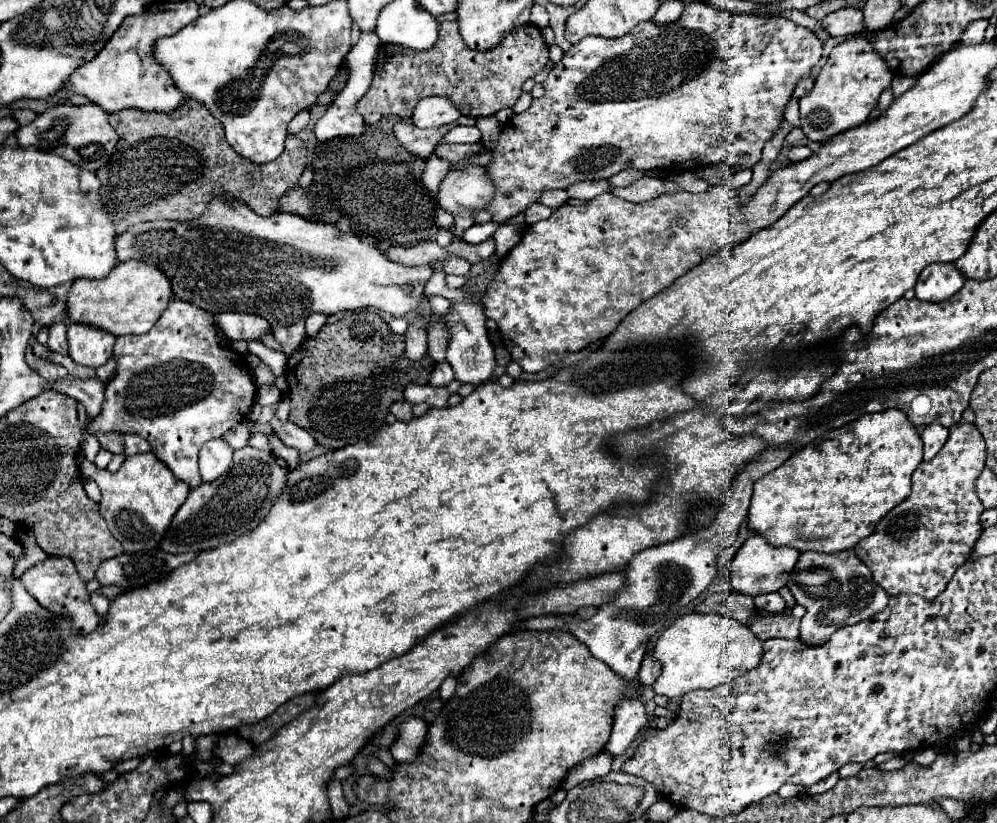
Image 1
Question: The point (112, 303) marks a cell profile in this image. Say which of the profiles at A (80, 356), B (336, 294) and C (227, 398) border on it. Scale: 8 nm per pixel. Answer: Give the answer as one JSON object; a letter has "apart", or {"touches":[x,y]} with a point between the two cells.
{"A":{"touches":[95,326]},"B":{"touches":[156,267]},"C":{"touches":[151,327]}}

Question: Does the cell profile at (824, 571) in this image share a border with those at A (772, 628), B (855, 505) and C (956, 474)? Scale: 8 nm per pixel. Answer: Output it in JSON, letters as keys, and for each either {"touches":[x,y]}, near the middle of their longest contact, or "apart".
{"A":{"touches":[799,628]},"B":{"touches":[825,551]},"C":{"touches":[870,573]}}

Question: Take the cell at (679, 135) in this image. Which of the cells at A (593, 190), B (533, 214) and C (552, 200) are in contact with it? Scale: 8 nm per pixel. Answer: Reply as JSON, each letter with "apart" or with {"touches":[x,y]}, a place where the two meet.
{"A":{"touches":[586,180]},"B":{"touches":[529,205]},"C":{"touches":[550,189]}}

